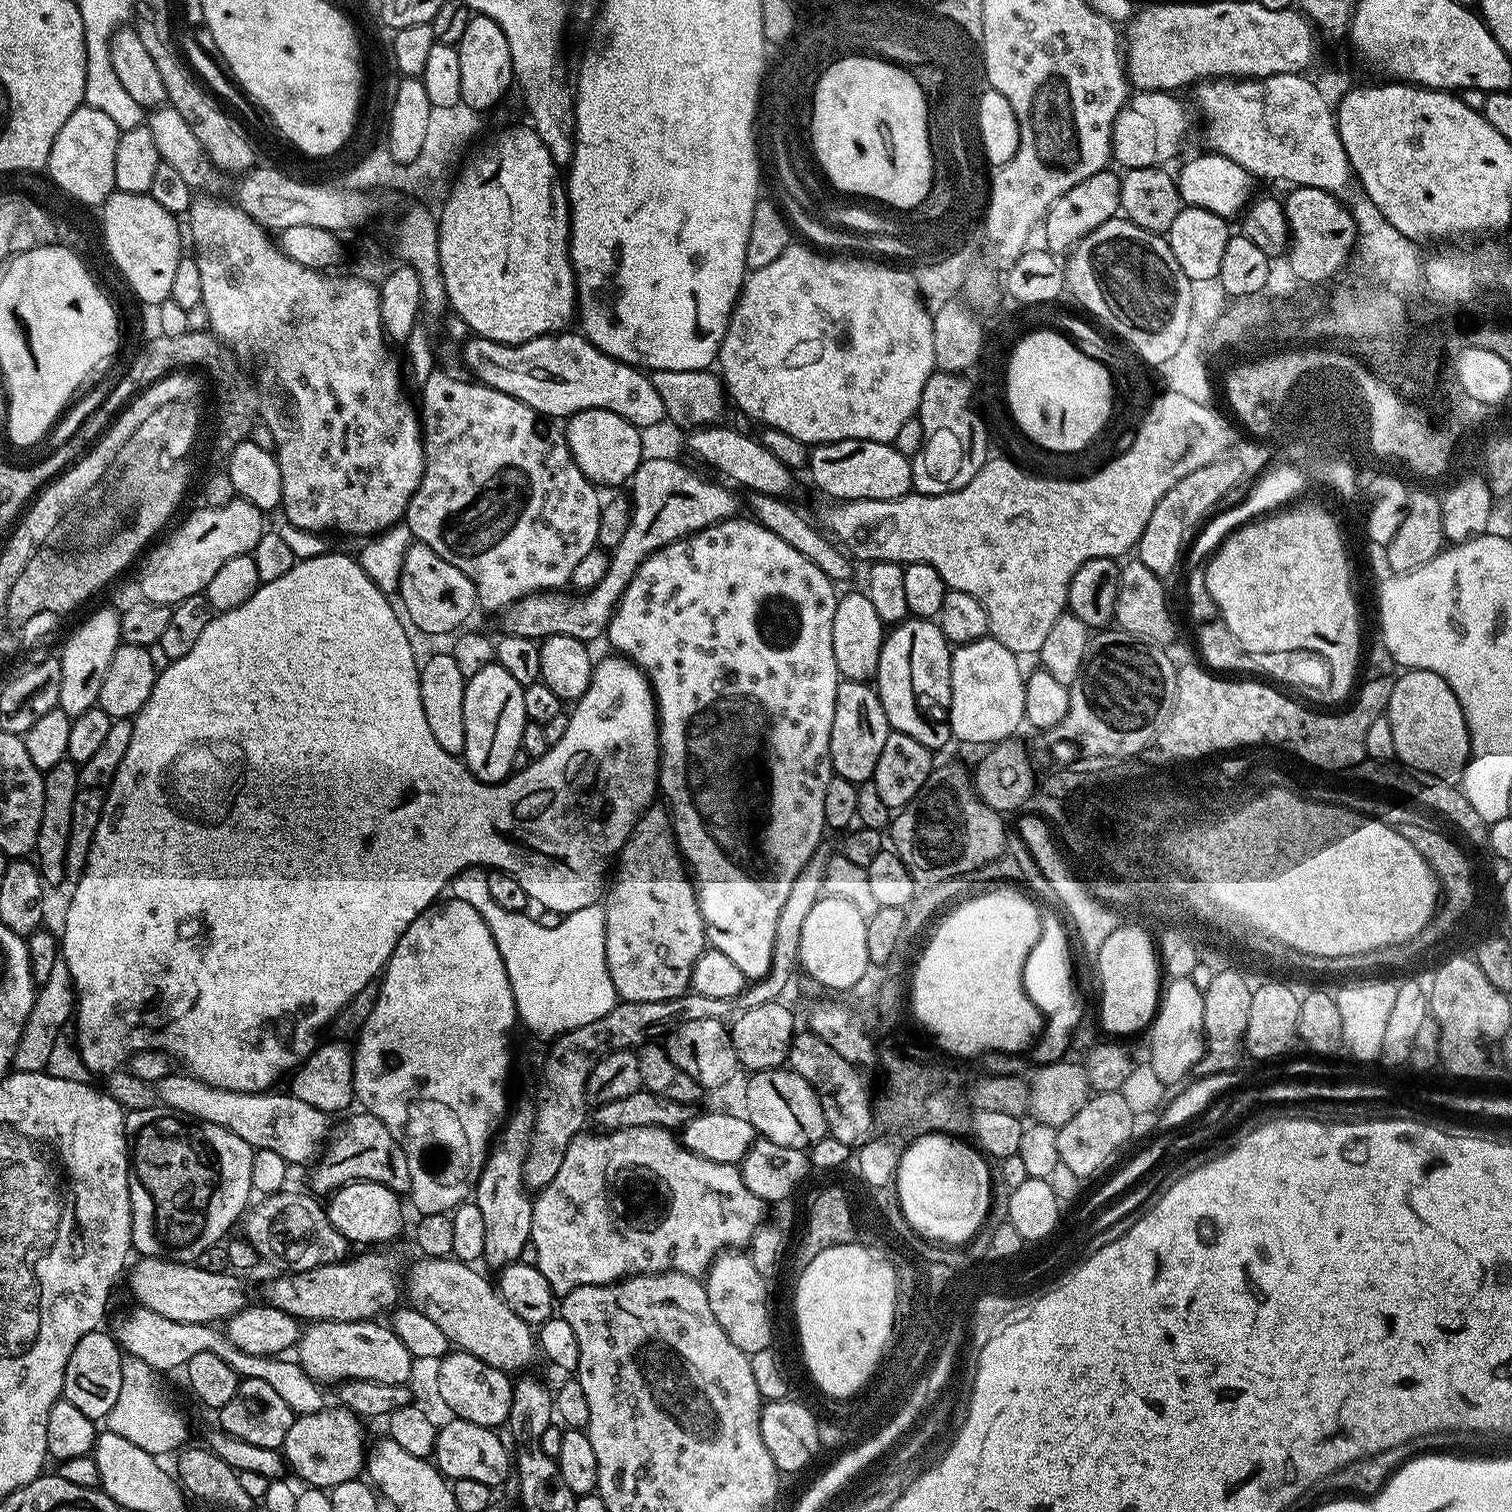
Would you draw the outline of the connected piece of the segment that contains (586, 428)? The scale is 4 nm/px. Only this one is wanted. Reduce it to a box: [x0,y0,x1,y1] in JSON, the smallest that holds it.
[566,408,645,486]

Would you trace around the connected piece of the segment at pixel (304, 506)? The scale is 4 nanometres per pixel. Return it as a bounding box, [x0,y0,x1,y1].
[274,441,424,538]

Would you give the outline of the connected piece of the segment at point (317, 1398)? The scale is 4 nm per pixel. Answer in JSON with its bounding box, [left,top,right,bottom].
[110,1307,326,1416]

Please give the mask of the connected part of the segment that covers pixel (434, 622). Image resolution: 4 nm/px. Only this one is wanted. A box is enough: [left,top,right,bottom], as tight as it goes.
[399,542,478,636]

